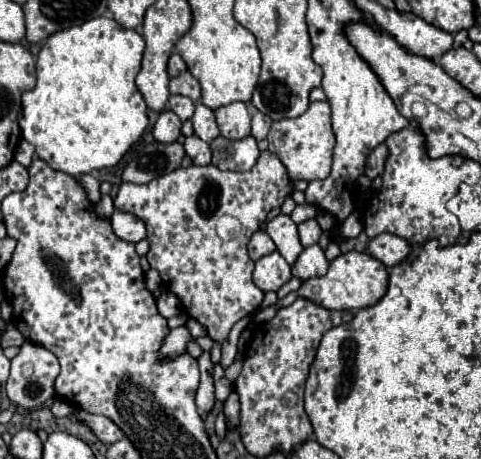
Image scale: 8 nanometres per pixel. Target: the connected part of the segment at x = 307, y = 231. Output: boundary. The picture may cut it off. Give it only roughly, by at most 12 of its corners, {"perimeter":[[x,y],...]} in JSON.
{"perimeter":[[315,220],[297,228],[303,248],[319,242],[321,228]]}

